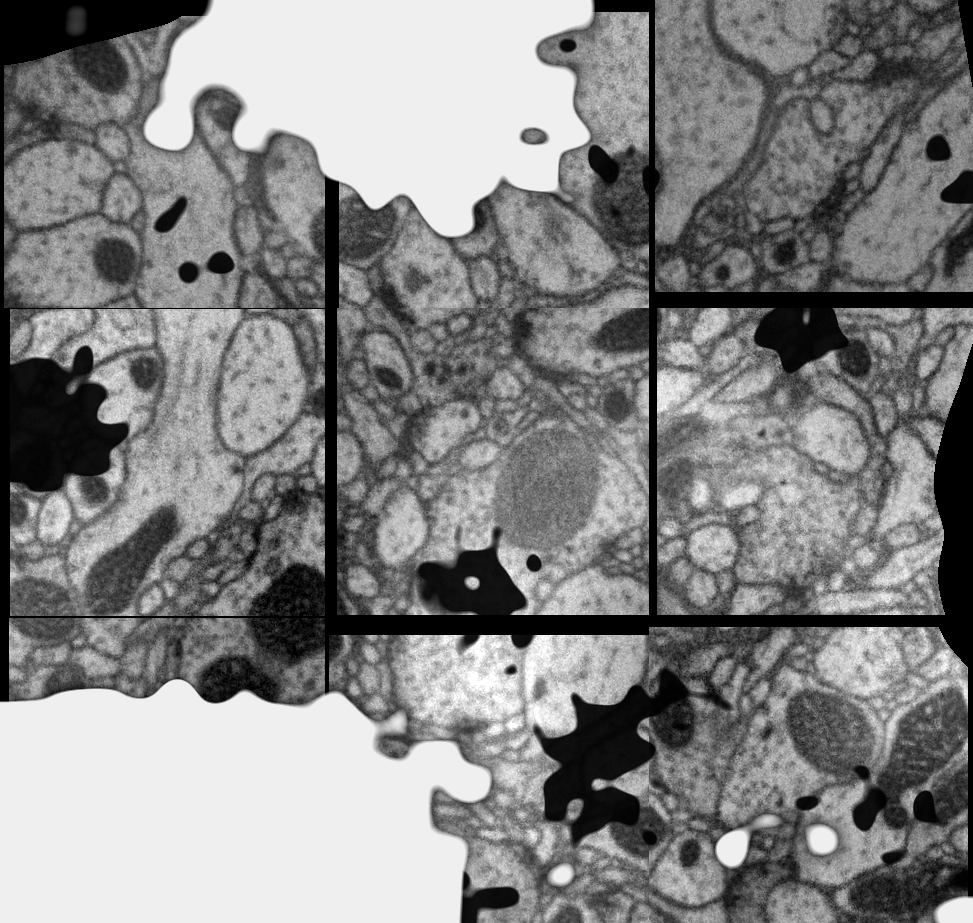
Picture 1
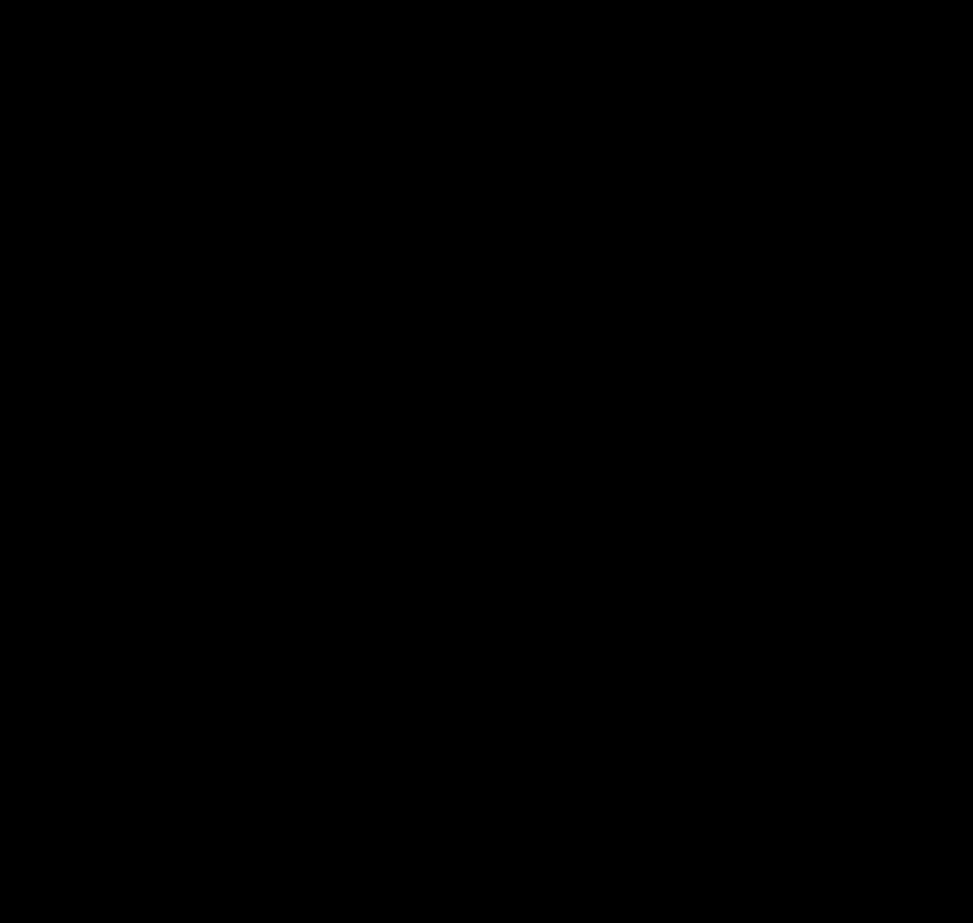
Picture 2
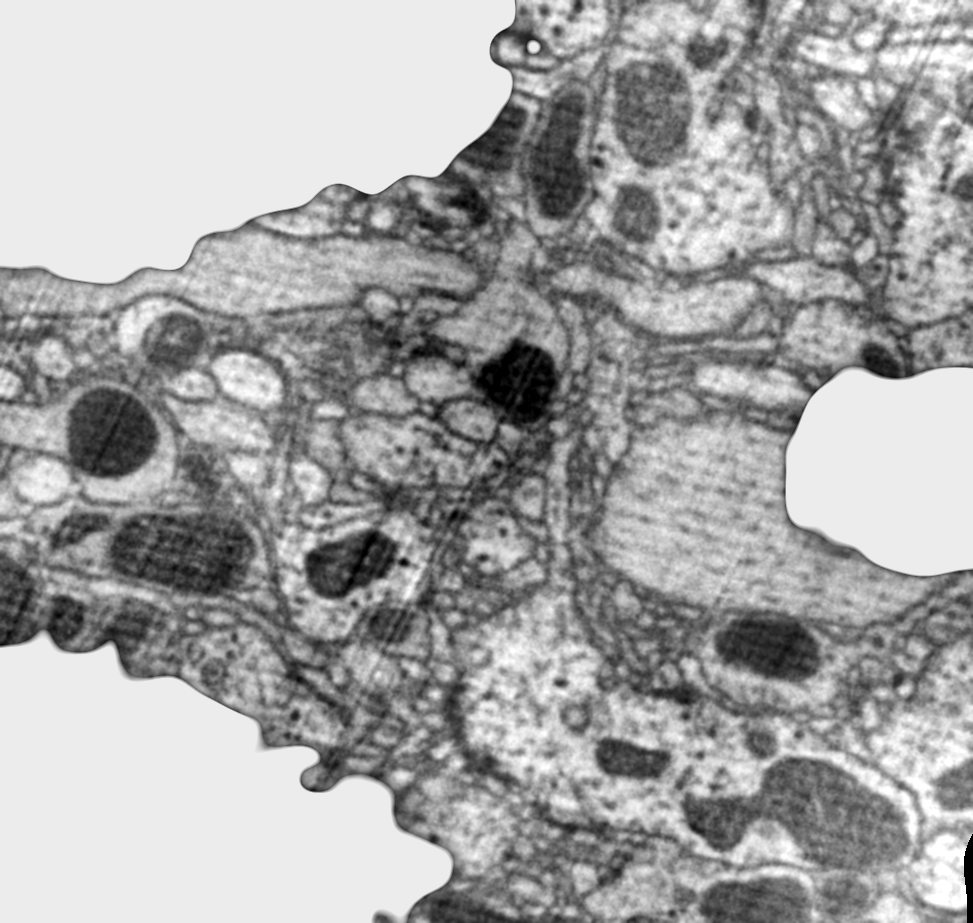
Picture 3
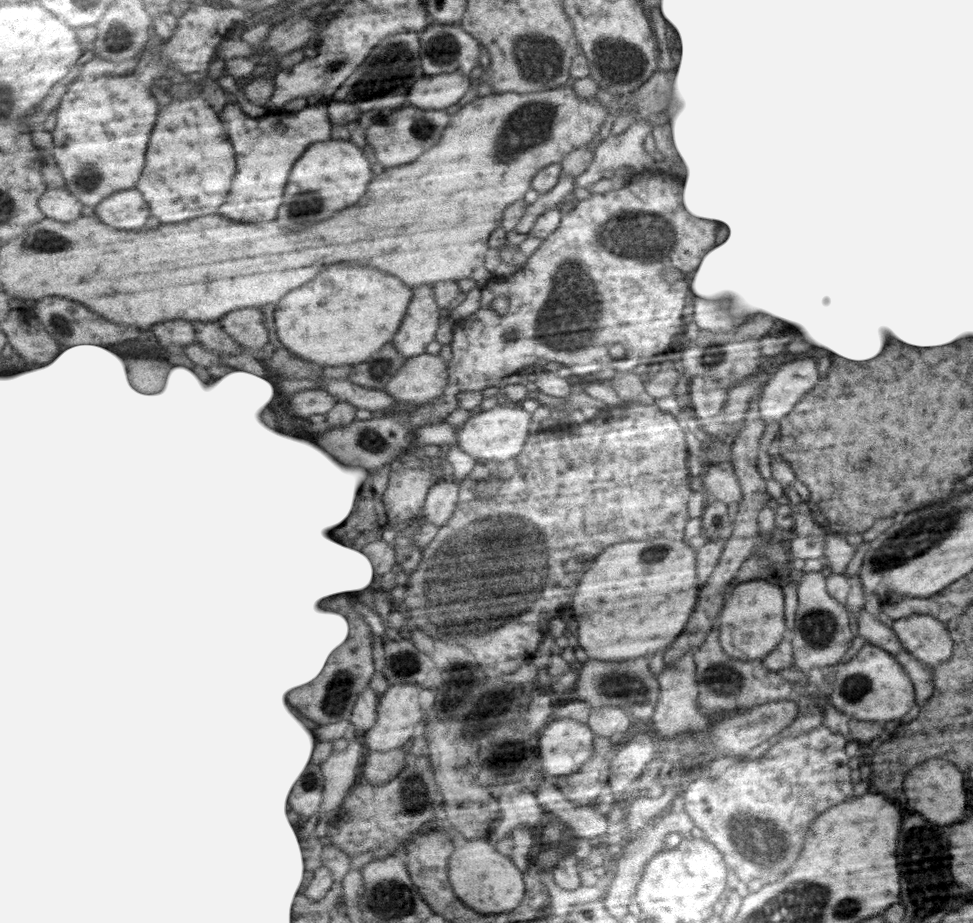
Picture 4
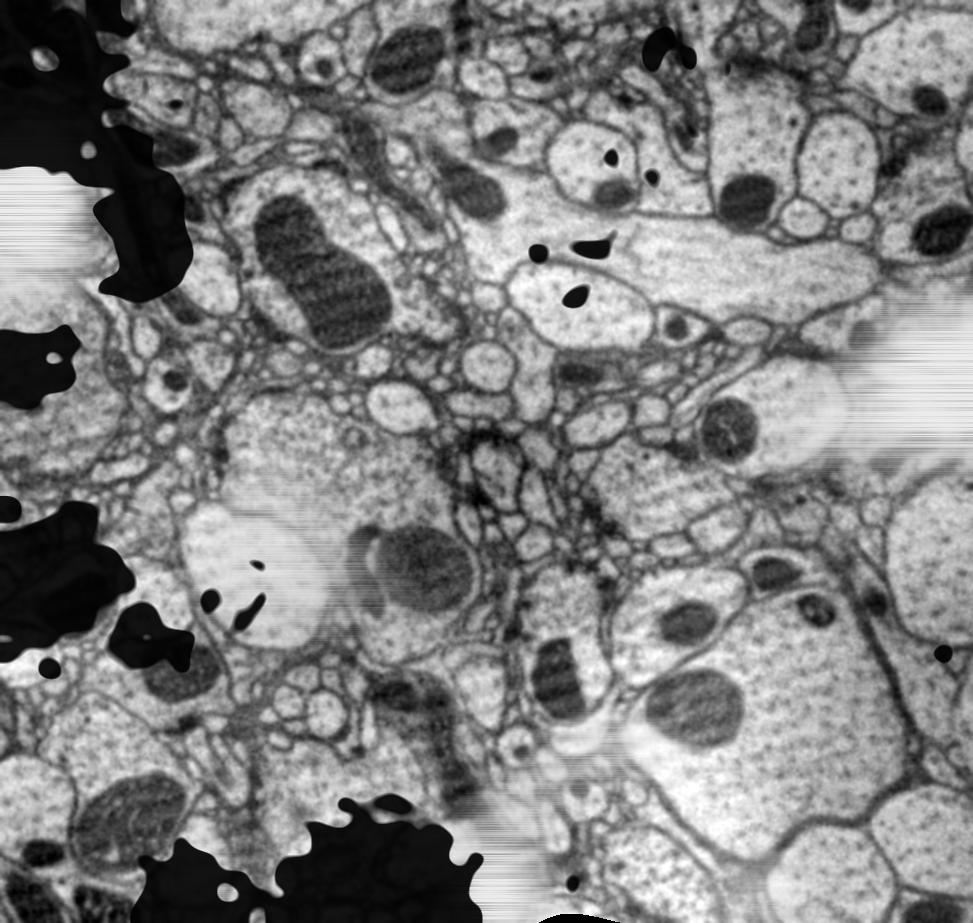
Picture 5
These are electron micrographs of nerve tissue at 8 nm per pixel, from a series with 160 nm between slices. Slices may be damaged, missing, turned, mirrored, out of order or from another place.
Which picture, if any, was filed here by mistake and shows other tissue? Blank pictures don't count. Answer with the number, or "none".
3

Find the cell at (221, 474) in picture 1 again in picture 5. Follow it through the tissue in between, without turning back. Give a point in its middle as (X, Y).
(507, 217)

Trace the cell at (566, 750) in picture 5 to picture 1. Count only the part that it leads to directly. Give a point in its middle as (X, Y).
(676, 275)

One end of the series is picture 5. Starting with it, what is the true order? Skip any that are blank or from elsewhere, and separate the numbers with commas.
5, 1, 4

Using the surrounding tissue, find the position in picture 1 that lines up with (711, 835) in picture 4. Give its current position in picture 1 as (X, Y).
(817, 685)

